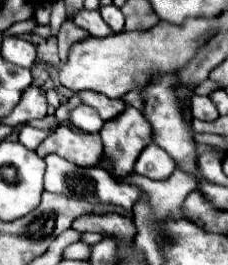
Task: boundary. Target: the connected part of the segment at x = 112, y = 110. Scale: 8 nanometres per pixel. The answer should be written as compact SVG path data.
M83 91L83 93L79 93L79 97L85 105L97 109L97 113L103 121L111 121L125 111L125 103L121 99L109 99L99 93L91 93L91 91Z

